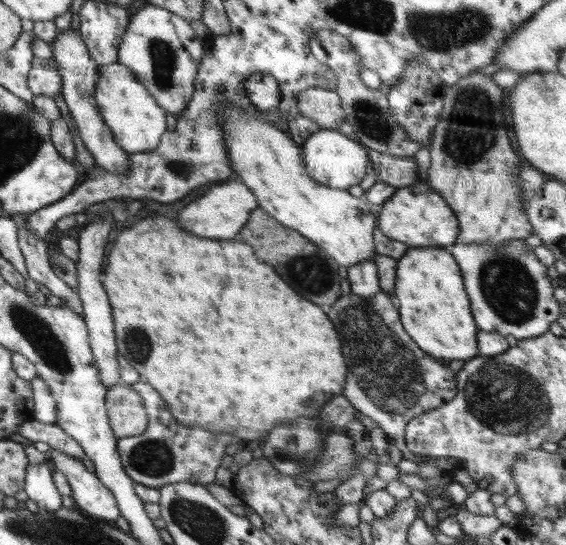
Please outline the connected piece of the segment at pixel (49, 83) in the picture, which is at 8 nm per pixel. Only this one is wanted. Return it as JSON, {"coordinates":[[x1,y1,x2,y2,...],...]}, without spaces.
{"coordinates":[[34,57,31,61,32,69,27,75,27,86,30,93,35,95,48,95,52,98,62,91,59,65,54,58]]}

